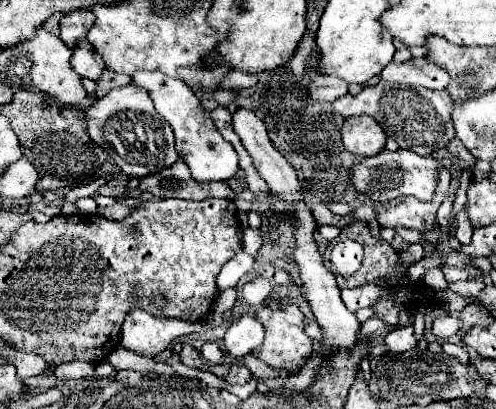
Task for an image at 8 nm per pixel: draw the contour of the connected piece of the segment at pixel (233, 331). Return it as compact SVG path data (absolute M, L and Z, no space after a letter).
M242 315L238 321L232 321L224 335L224 351L234 357L244 357L264 341L264 325L256 315Z

